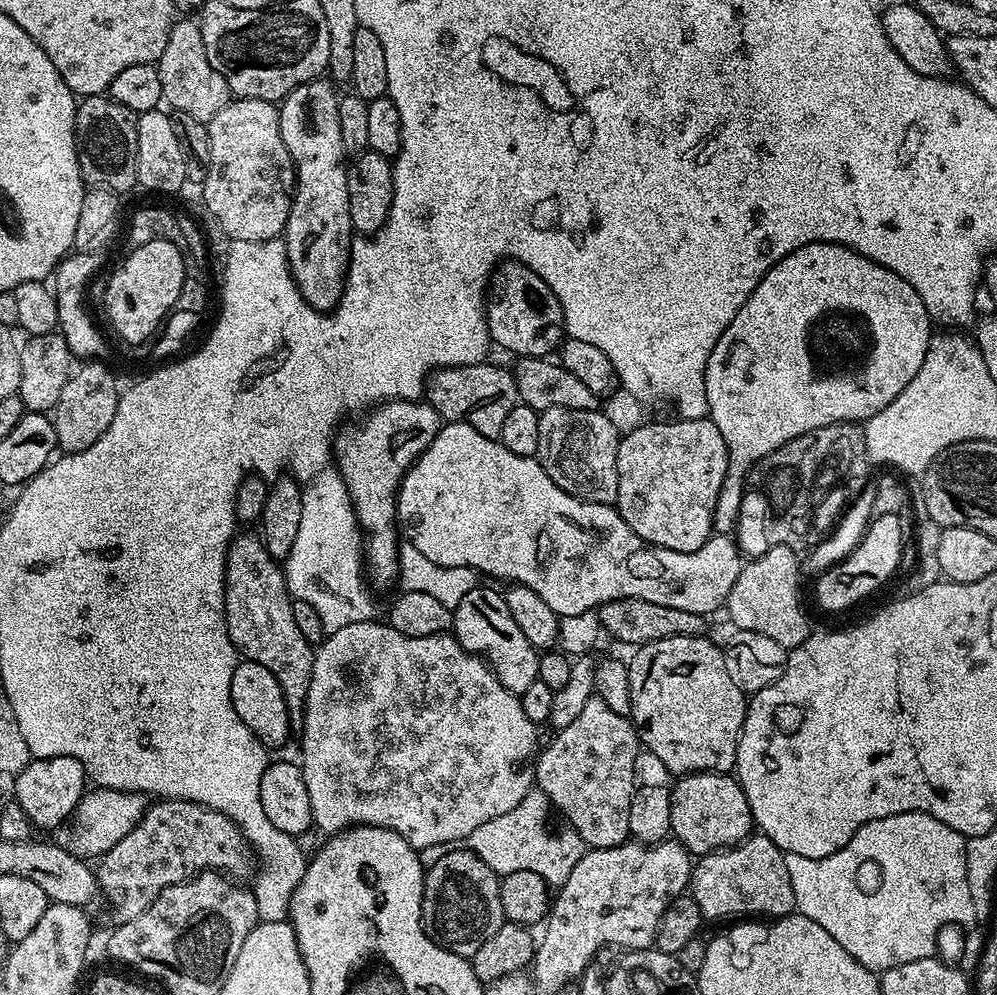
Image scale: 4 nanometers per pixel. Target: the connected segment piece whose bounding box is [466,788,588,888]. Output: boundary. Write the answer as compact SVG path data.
M533 788L513 810L478 826L477 830L468 836L467 847L498 874L512 873L514 870L532 870L547 881L549 887L559 888L569 878L588 847L584 839L571 829L563 829L564 832L557 835L550 834L548 812L550 813L550 805L544 792Z

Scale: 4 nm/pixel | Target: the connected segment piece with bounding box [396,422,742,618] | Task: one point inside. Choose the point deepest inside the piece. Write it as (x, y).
(466, 501)

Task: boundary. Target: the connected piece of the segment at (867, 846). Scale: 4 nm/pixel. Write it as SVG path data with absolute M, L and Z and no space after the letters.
M907 812L906 814L894 814L890 818L878 818L868 820L850 838L850 842L842 850L830 854L821 860L814 858L802 858L802 854L790 854L785 852L784 861L786 870L790 873L790 886L794 886L794 898L796 899L795 911L801 916L810 918L846 950L846 954L854 957L859 964L873 970L883 970L902 966L906 962L915 962L919 959L930 959L937 955L935 940L938 938L938 930L947 924L958 924L961 926L975 925L977 923L976 911L974 910L974 898L970 898L970 886L966 882L966 846L968 840L958 830L946 826L946 822L938 822L925 812Z

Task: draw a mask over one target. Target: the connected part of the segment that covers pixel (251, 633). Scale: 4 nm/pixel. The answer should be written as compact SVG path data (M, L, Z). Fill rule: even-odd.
M233 535L226 554L224 621L237 653L243 659L258 662L258 666L266 666L266 670L278 678L290 722L293 729L300 730L304 726L304 703L314 674L314 646L302 638L294 622L293 598L288 592L288 583L284 581L281 561L266 550L259 535L240 535Z

